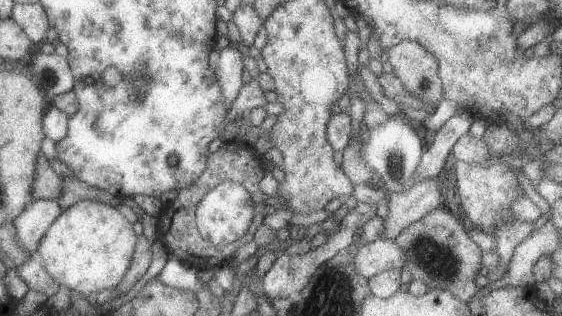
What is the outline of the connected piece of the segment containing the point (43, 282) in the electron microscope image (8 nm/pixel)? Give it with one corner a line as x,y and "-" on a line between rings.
38,252
31,255
31,258
16,268
18,275
26,281
28,287
48,298
60,291
59,283
46,271

